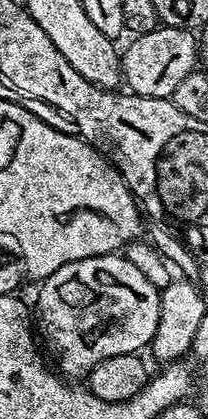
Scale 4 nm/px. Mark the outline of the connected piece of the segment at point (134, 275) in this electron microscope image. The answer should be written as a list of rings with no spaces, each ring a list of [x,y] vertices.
[[[118,252],[106,253],[101,257],[90,257],[89,259],[81,259],[80,261],[70,261],[65,263],[61,267],[57,267],[57,271],[53,271],[53,275],[42,278],[41,284],[43,285],[39,289],[39,321],[37,317],[37,329],[45,340],[51,344],[51,349],[55,352],[55,357],[59,360],[59,366],[57,366],[58,372],[67,379],[83,379],[90,373],[91,369],[100,365],[107,359],[113,359],[115,355],[125,355],[126,353],[139,353],[145,350],[152,344],[155,332],[158,327],[158,319],[161,315],[161,303],[160,289],[149,283],[149,279],[141,273],[129,261],[126,255],[120,255]]]

